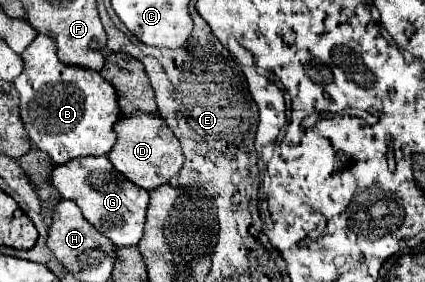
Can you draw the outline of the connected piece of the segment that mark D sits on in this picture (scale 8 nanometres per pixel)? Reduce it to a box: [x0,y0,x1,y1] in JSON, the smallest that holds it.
[107,112,185,190]

